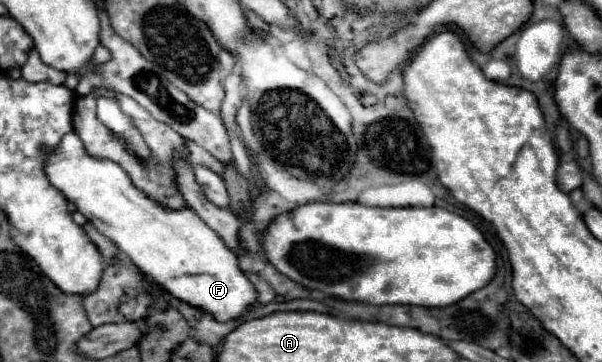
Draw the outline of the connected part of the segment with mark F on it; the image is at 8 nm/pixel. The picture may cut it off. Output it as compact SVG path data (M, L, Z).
M74 131L66 133L54 149L46 149L44 173L122 255L174 299L210 313L216 321L234 321L258 303L258 293L240 271L238 257L192 209L168 211L154 203L132 185L118 163L88 155Z

